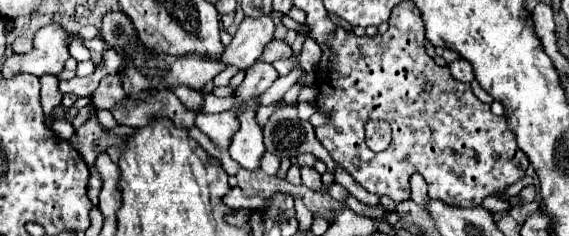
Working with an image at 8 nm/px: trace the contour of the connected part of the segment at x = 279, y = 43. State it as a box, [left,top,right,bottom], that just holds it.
[260,40,292,62]

